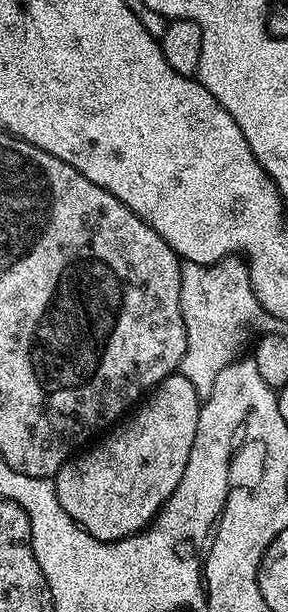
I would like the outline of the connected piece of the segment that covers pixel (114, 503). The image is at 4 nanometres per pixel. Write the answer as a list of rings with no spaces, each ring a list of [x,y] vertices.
[[[175,373],[161,379],[113,430],[63,463],[52,486],[64,513],[101,543],[145,531],[184,477],[201,408],[188,377]]]

